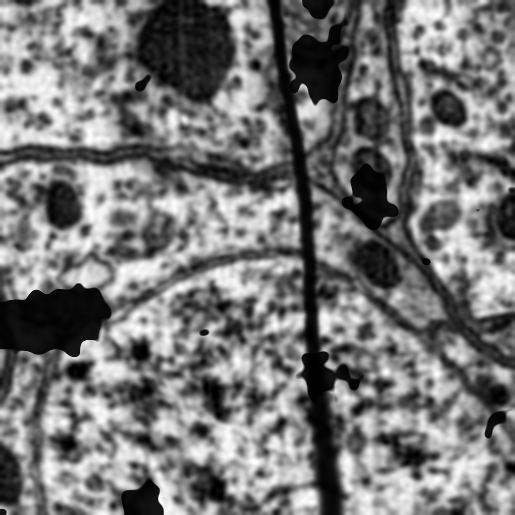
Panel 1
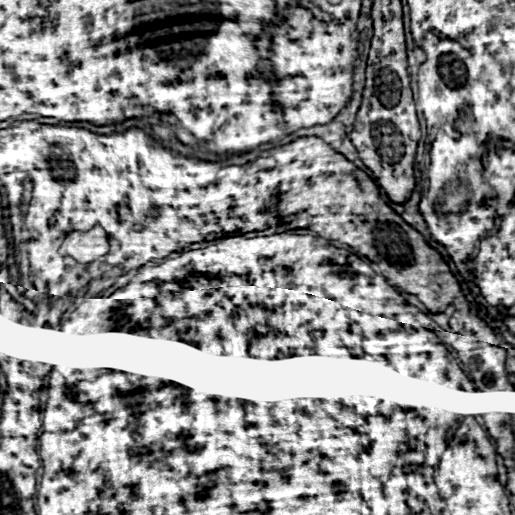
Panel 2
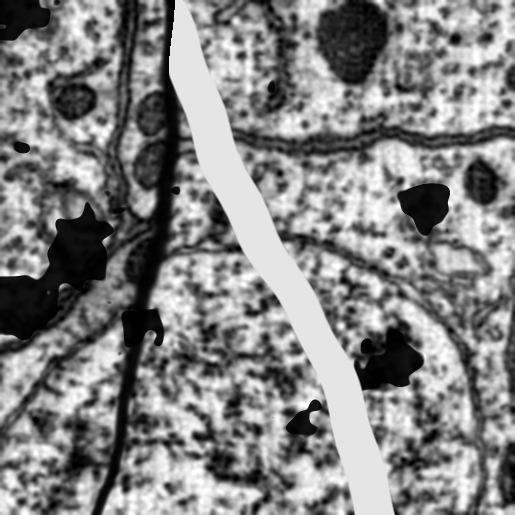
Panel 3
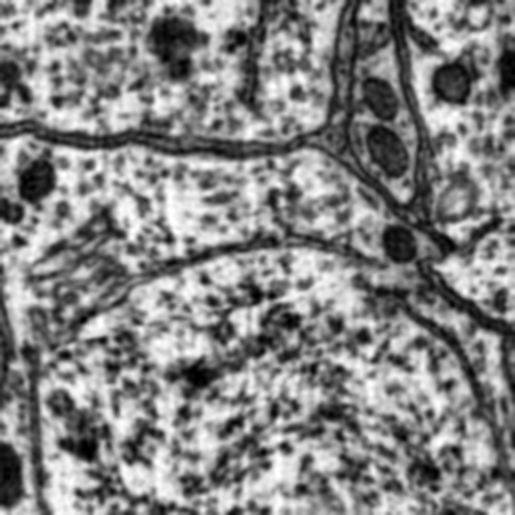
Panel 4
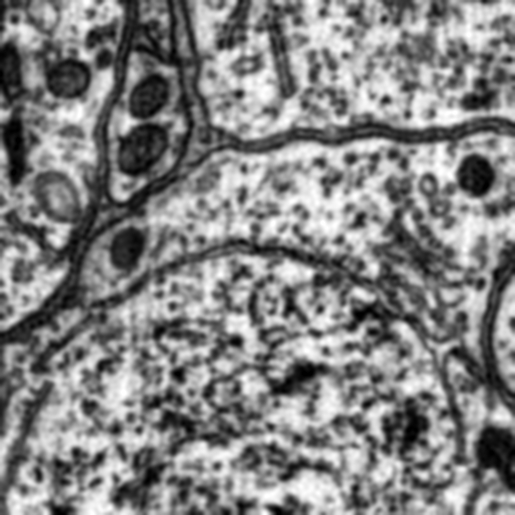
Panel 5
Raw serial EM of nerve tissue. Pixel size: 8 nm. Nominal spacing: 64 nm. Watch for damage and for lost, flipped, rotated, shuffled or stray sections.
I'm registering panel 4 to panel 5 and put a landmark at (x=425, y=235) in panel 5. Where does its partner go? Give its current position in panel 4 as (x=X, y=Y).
(x=79, y=236)

